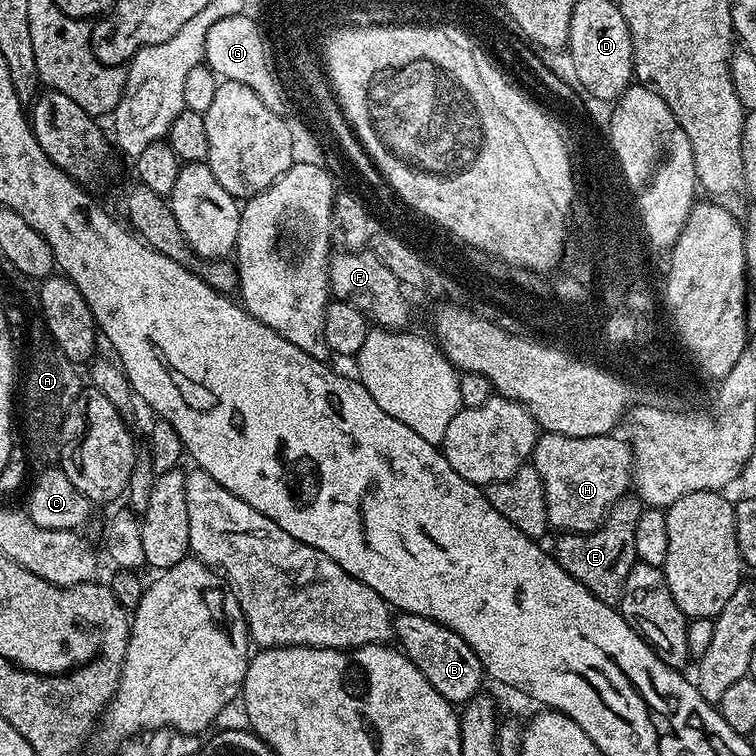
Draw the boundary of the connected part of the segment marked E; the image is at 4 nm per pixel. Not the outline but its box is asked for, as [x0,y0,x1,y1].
[554,494,645,606]

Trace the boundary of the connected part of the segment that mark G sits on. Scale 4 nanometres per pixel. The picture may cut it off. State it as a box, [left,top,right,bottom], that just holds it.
[203,15,284,110]

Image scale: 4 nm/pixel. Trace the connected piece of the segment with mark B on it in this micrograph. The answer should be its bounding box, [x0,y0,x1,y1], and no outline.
[394,612,486,706]

